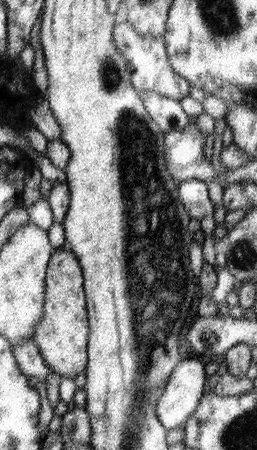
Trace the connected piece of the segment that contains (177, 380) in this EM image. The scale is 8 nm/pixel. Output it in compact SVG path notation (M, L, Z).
M199 356L184 359L171 374L158 404L159 421L168 431L183 427L195 414L208 380L204 372L206 361Z

